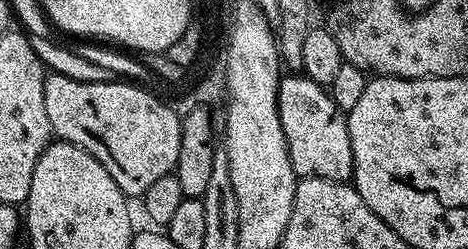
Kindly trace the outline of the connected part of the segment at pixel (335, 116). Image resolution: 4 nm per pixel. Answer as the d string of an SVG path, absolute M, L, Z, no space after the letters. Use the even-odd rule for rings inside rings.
M287 74L279 82L279 117L296 177L316 176L347 182L355 175L353 146L349 142L347 117L333 102L324 85L302 74Z

